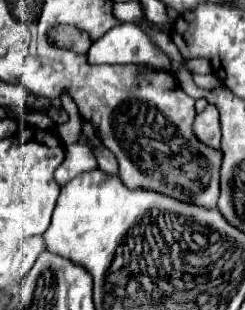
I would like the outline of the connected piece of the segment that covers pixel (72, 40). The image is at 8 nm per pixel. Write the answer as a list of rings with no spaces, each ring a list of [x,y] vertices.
[[[52,26],[48,32],[48,38],[54,46],[58,48],[68,48],[68,50],[76,50],[80,54],[86,54],[90,48],[90,36],[88,32],[76,28],[76,26]]]

